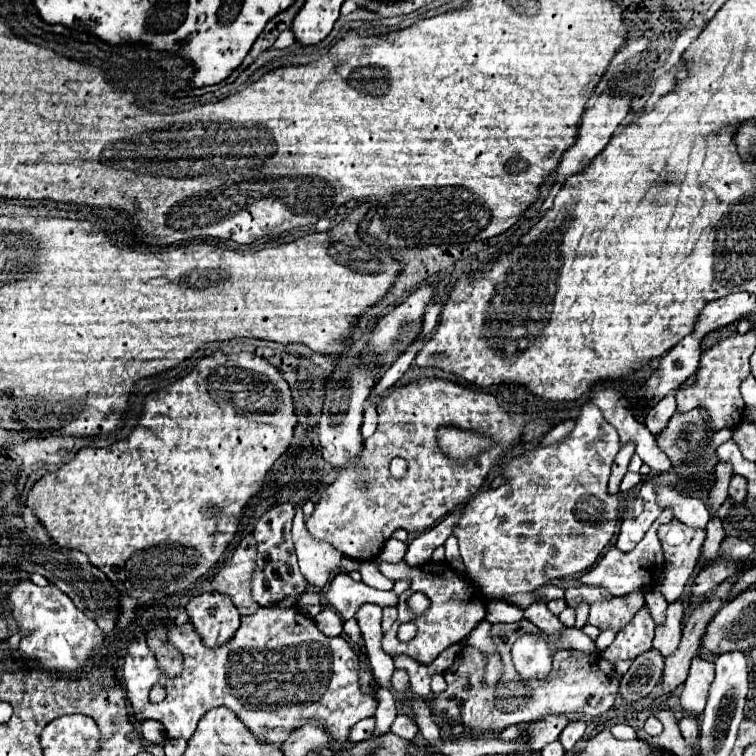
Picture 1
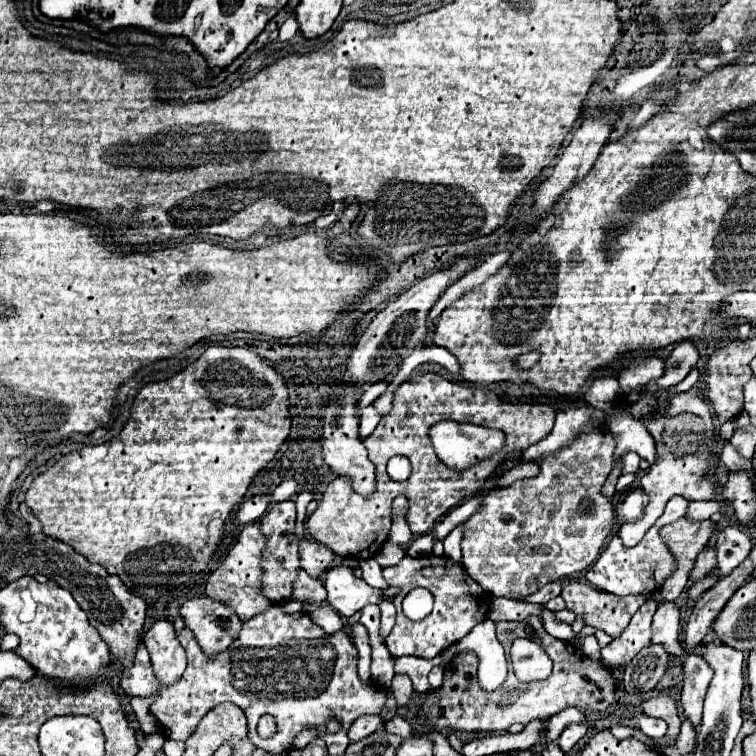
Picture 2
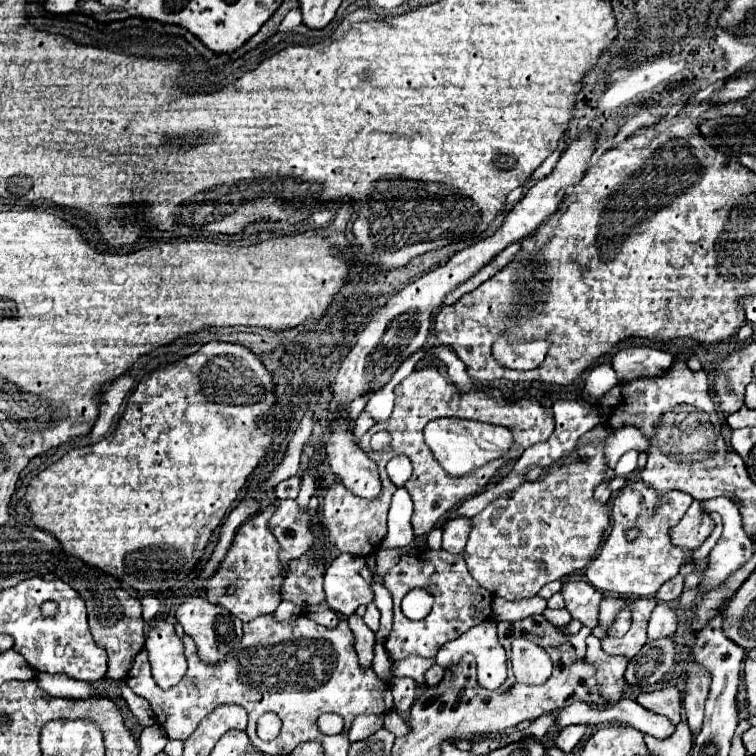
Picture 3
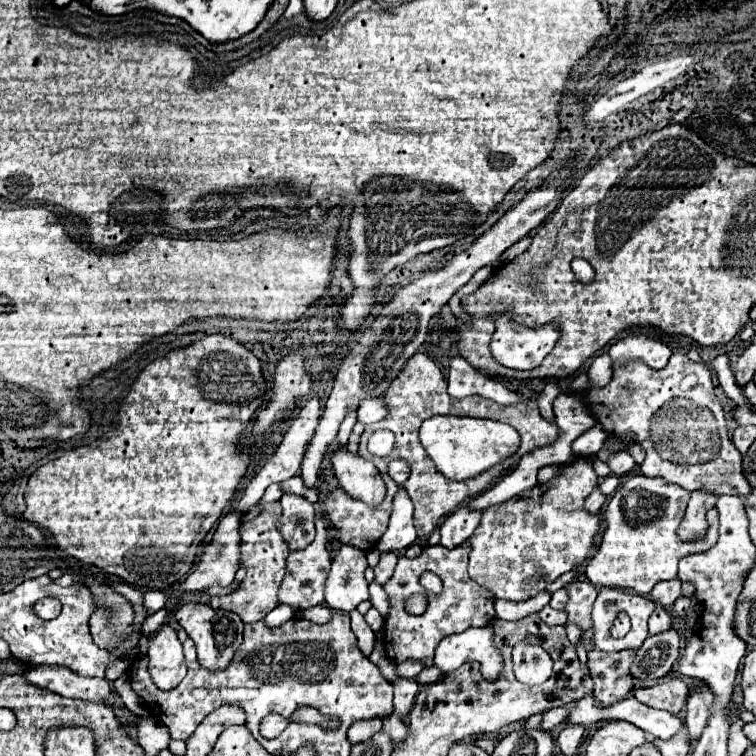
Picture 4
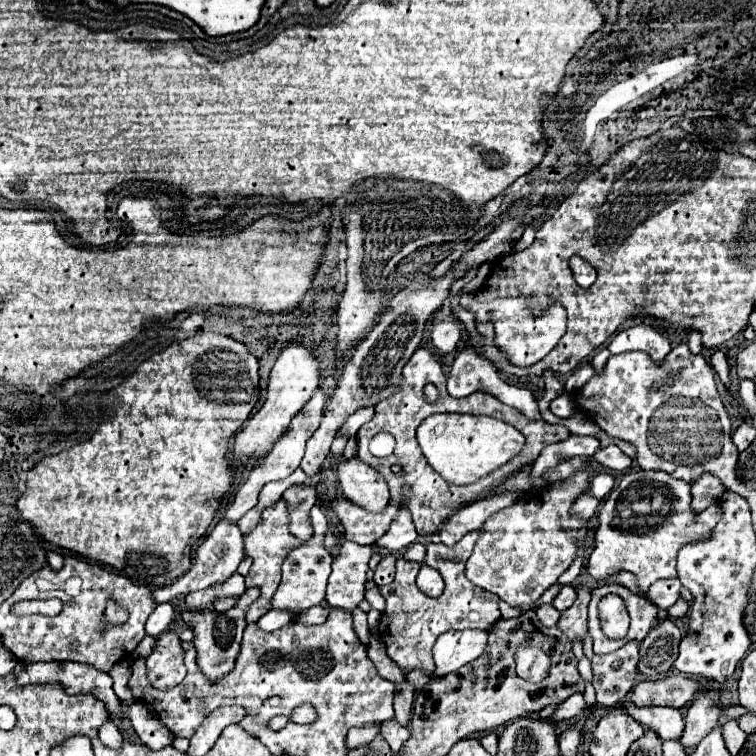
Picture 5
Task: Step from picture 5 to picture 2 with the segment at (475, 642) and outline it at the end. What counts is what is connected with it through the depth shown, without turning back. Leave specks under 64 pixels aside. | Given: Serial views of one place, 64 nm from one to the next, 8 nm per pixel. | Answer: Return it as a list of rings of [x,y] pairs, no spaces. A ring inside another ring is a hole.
[[[486,618],[480,624],[476,624],[460,642],[450,646],[444,652],[444,656],[446,660],[452,660],[458,652],[464,650],[472,650],[478,654],[480,658],[478,680],[484,690],[496,690],[506,680],[506,656],[504,648],[496,638],[492,620]]]

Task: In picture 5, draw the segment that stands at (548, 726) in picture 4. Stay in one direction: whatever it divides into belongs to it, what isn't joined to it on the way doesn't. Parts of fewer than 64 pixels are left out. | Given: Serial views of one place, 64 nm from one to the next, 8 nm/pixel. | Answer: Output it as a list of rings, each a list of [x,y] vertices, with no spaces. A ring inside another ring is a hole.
[[[574,694],[572,698],[568,698],[566,702],[562,702],[554,714],[550,716],[550,722],[560,722],[560,720],[568,720],[568,718],[574,718],[574,716],[580,716],[584,710],[584,698],[582,694]]]

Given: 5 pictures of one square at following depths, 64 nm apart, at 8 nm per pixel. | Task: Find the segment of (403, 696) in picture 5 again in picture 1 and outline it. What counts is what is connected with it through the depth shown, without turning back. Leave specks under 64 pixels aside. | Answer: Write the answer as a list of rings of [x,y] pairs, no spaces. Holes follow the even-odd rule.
[[[394,670],[394,678],[392,678],[392,688],[396,692],[408,692],[410,684],[408,684],[408,674],[404,670]]]

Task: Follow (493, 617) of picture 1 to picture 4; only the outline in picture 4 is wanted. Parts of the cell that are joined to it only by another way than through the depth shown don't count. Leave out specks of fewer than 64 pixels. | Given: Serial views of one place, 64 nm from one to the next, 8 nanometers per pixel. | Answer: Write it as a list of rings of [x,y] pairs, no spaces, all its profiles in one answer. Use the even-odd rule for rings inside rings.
[[[542,592],[542,594],[534,596],[534,598],[530,598],[526,602],[518,602],[518,604],[506,602],[506,600],[496,600],[496,606],[494,606],[496,608],[496,618],[510,620],[510,622],[522,620],[528,614],[540,612],[548,604],[548,600],[550,600],[550,594],[548,592]]]

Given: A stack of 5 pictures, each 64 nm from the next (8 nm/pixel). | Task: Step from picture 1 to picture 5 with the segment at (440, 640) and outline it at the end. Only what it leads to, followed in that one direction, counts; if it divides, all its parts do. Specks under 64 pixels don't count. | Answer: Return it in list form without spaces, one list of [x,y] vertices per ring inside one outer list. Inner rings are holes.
[[[478,532],[466,534],[458,544],[444,546],[444,544],[428,544],[426,546],[426,558],[422,564],[436,568],[442,578],[444,578],[444,592],[438,598],[430,598],[424,592],[418,590],[414,584],[414,576],[418,574],[420,566],[418,562],[408,562],[400,558],[396,562],[396,576],[390,584],[380,586],[382,596],[386,598],[386,610],[380,620],[380,636],[386,644],[388,656],[406,672],[414,670],[424,670],[428,674],[434,672],[434,660],[432,660],[432,646],[436,638],[442,632],[448,630],[464,630],[464,628],[480,628],[488,630],[492,624],[500,620],[500,610],[498,610],[498,596],[490,594],[486,590],[480,590],[474,586],[465,574],[465,564],[472,553],[472,546],[476,544],[476,538],[480,536]]]

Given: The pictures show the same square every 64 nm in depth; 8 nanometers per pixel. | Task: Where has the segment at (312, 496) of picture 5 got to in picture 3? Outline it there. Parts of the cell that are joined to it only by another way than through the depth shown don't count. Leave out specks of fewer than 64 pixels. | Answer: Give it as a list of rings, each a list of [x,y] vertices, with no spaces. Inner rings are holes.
[[[276,500],[276,512],[270,518],[270,530],[280,544],[278,558],[282,560],[282,578],[288,576],[290,560],[300,558],[314,546],[314,530],[310,526],[310,514],[302,512],[296,500]]]

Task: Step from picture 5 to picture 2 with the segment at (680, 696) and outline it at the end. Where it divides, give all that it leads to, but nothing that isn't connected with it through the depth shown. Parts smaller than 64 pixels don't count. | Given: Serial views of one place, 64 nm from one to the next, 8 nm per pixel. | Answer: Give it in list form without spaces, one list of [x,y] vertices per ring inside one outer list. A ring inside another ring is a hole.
[[[660,692],[656,698],[642,702],[642,710],[648,716],[666,720],[666,724],[668,724],[668,732],[672,734],[672,744],[658,744],[658,746],[674,746],[674,742],[678,738],[678,730],[680,730],[680,718],[678,718],[676,702],[672,700],[672,696],[668,696],[666,692]]]

